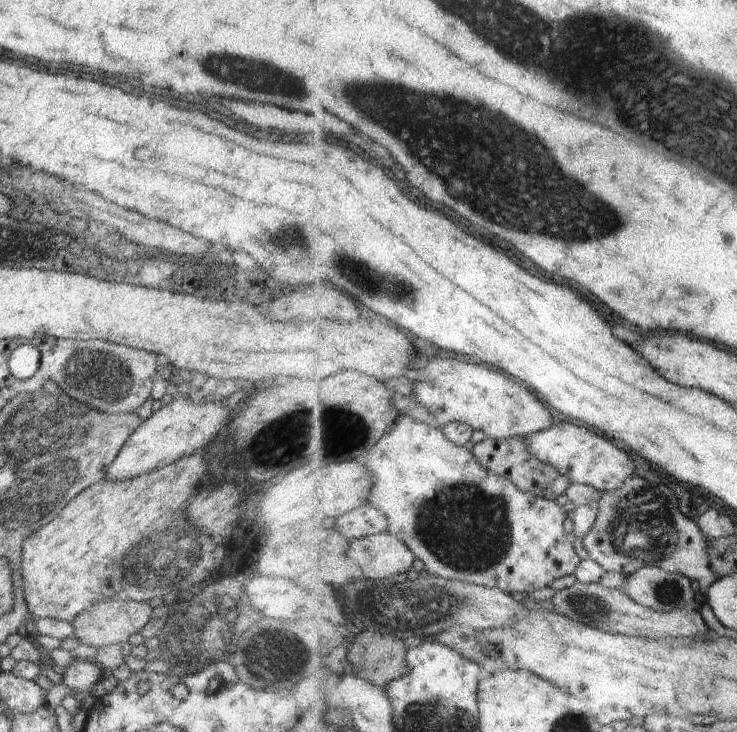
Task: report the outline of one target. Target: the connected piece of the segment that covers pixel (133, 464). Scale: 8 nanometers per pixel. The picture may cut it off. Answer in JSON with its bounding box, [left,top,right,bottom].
[104,396,234,482]

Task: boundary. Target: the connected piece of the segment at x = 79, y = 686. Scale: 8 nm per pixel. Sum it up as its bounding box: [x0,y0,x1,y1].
[63,658,102,696]

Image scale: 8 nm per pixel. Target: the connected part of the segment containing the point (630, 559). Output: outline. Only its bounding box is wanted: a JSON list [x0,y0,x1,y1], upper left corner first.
[582,477,721,596]

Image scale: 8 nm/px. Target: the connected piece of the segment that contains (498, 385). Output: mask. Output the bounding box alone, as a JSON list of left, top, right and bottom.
[414,356,554,439]

